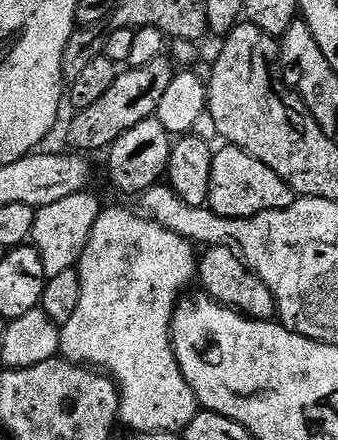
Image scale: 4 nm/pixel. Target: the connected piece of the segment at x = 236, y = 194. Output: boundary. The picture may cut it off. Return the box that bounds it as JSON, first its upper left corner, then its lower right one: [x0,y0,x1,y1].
[208,144,295,219]

